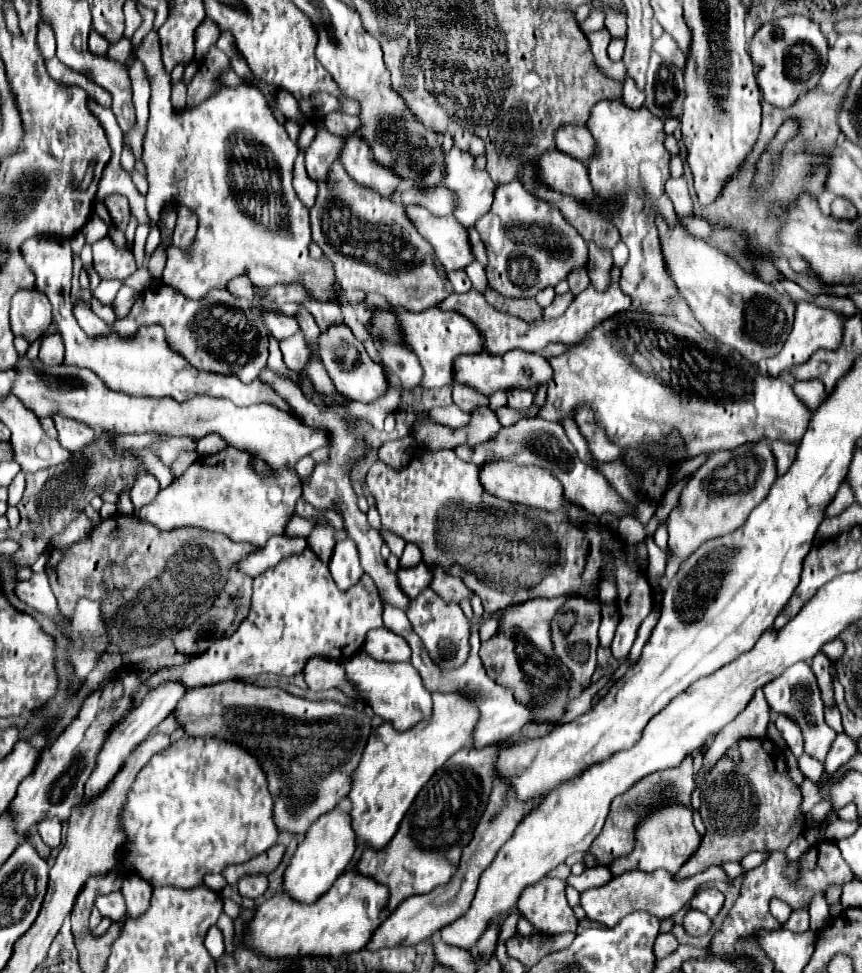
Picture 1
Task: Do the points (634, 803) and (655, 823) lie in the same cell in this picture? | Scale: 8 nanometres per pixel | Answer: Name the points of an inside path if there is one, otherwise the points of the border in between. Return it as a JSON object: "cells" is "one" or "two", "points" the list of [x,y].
{"cells":"two","points":[[609,866],[614,860],[632,853],[637,827],[650,814],[661,810],[661,807],[670,807],[671,805],[682,805],[687,809],[691,809]]}

